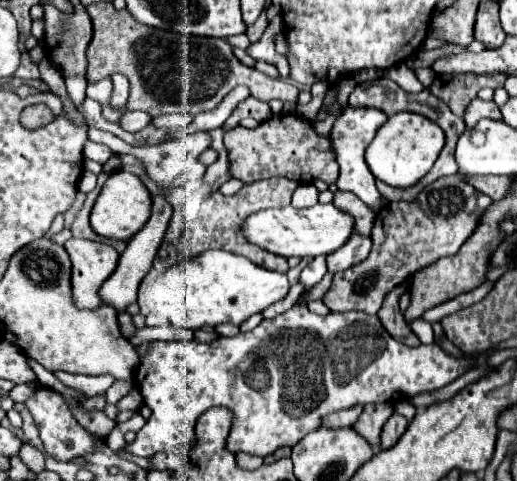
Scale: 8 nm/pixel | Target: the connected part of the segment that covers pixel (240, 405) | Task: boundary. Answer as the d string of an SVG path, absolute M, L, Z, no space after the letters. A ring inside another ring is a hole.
M294 306L290 308L288 312L276 316L274 320L262 320L254 330L250 332L240 332L238 336L232 336L232 338L218 338L210 344L202 344L202 342L178 342L178 340L172 340L172 342L152 342L148 352L142 356L140 360L140 366L138 366L138 372L136 372L136 382L140 386L140 392L144 396L144 404L150 406L152 410L152 416L150 420L146 422L146 426L136 434L136 440L132 444L126 444L124 450L132 456L144 456L144 458L152 458L154 454L158 452L172 452L172 450L178 450L178 452L184 452L188 454L190 450L194 450L194 424L196 420L210 408L214 406L224 406L228 408L234 418L232 418L232 428L230 428L230 434L226 438L226 450L230 450L232 454L236 452L246 452L246 454L254 454L254 456L260 456L260 458L266 458L268 454L274 454L278 448L284 448L284 446L294 446L298 444L310 430L316 430L318 426L322 426L322 418L332 414L332 412L340 412L340 410L346 410L346 408L352 408L356 404L376 404L376 402L398 402L398 400L408 400L420 392L432 392L432 390L438 390L446 384L450 384L452 380L456 380L458 376L462 376L466 370L472 368L472 362L470 358L452 358L448 356L440 346L436 344L420 344L416 348L408 348L400 342L396 342L386 330L384 326L380 324L380 320L376 316L368 316L368 314L358 314L358 312L344 312L344 314L326 314L326 316L318 316L318 314L312 314L306 306ZM272 334L282 334L280 338L272 340ZM310 376L316 376L316 384L308 384L306 378Z

